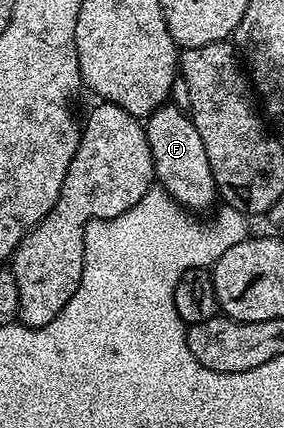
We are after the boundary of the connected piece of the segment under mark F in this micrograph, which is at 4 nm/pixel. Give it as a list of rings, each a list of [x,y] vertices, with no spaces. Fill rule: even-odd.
[[[168,102],[153,115],[146,117],[145,127],[149,150],[153,154],[153,176],[158,187],[165,189],[182,208],[195,214],[203,214],[203,211],[217,200],[217,191],[205,145],[201,142],[190,115]]]

